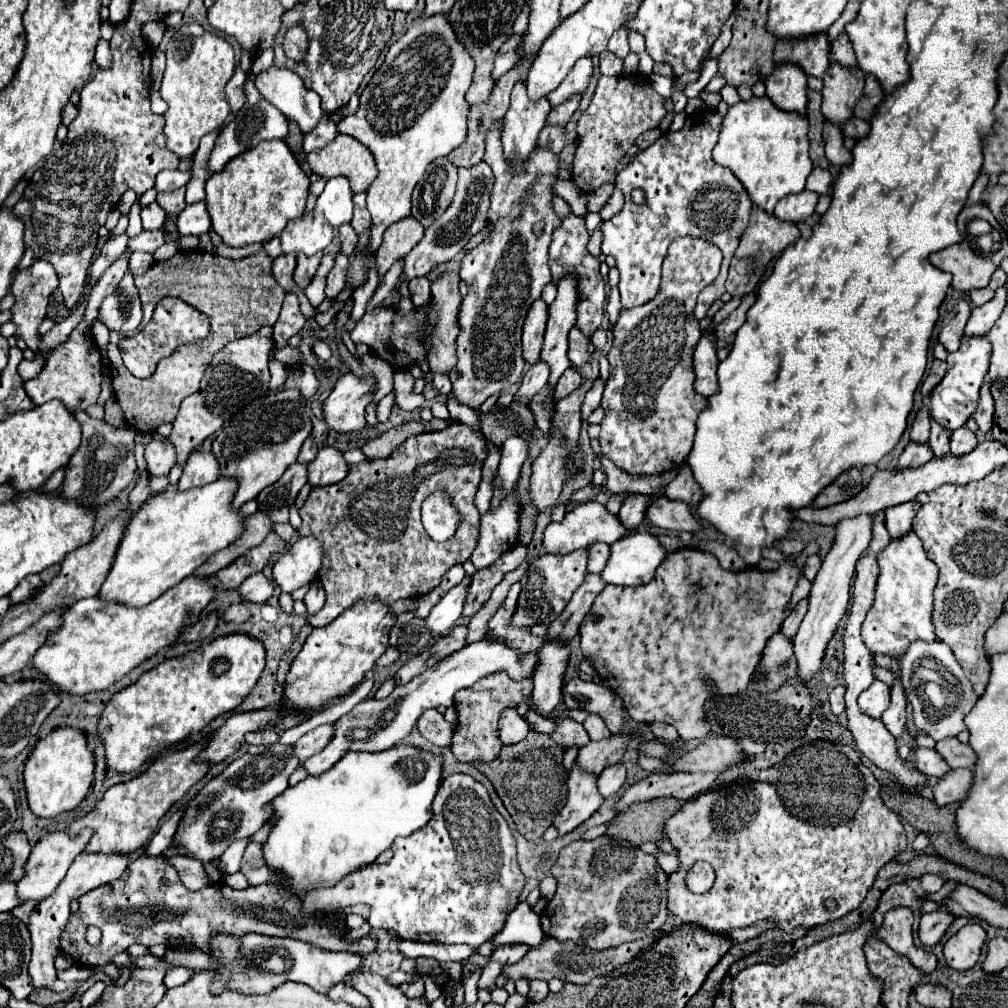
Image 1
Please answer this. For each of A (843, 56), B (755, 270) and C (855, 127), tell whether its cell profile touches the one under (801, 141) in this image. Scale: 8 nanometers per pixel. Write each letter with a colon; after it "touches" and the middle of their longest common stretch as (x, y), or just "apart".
A: apart
B: touches (762, 209)
C: apart

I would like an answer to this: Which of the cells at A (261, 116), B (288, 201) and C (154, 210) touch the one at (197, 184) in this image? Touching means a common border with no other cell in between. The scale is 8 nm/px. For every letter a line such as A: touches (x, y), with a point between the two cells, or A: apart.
A: touches (209, 154)
B: touches (205, 189)
C: apart

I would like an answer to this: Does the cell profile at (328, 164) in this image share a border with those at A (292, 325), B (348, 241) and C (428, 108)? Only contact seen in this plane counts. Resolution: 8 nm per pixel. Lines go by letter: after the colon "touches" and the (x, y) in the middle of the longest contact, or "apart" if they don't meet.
A: apart
B: apart
C: touches (369, 150)

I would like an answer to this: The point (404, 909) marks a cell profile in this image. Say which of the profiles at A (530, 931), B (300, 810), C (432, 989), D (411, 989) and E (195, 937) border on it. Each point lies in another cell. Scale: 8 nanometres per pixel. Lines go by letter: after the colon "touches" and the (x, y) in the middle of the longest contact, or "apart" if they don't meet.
A: touches (505, 921)
B: touches (428, 820)
C: apart
D: apart
E: touches (312, 916)

